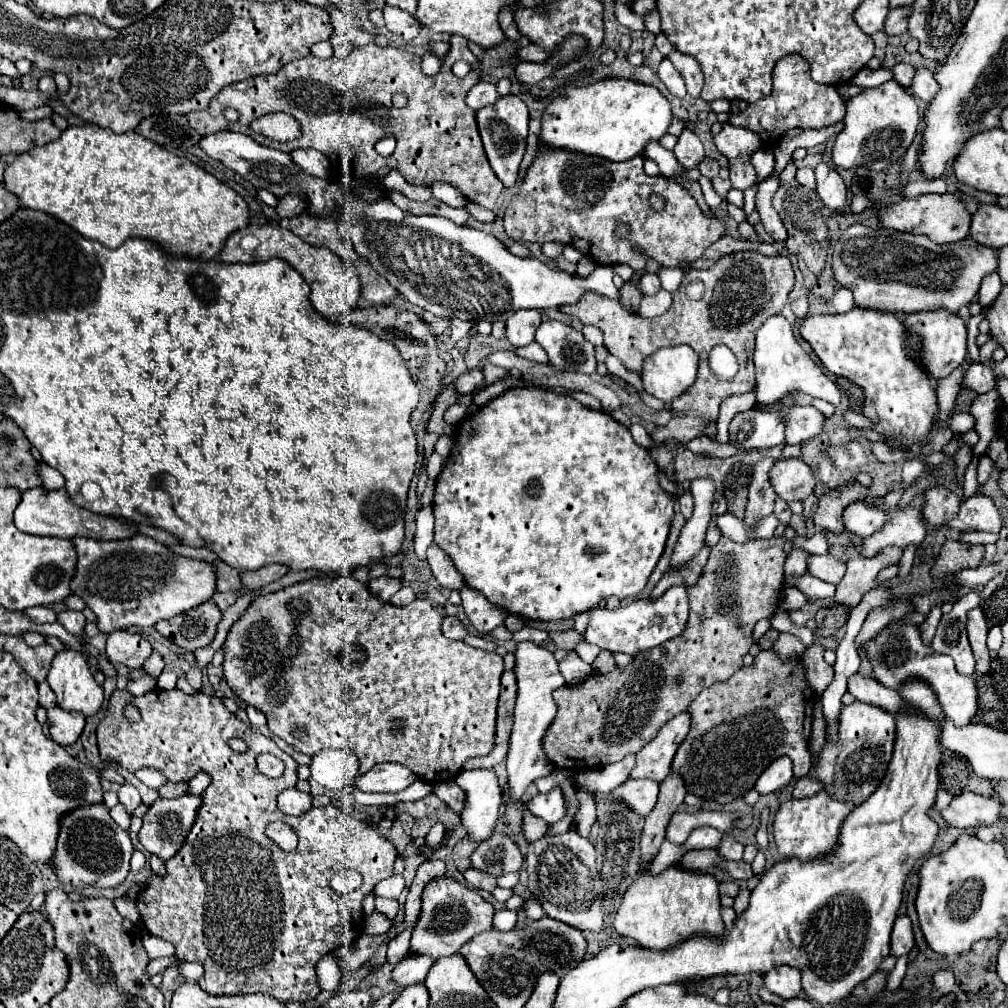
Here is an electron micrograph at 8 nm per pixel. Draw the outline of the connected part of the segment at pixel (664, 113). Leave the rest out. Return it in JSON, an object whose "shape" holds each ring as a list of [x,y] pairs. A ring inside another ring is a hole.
{"shape":[[[608,78],[590,86],[568,88],[562,96],[554,98],[542,114],[540,144],[552,150],[572,150],[624,162],[640,154],[650,140],[660,140],[668,132],[670,120],[670,102],[654,86]]]}

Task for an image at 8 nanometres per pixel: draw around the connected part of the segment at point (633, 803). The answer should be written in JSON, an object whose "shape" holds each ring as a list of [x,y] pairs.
{"shape":[[[628,778],[624,784],[614,788],[608,794],[608,802],[622,802],[632,812],[640,816],[648,816],[658,799],[659,783],[654,780],[632,780]]]}

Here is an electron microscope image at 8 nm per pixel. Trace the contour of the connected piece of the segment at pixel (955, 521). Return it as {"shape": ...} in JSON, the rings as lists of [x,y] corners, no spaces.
{"shape":[[[974,494],[972,498],[960,504],[958,514],[948,522],[948,528],[956,528],[960,532],[968,530],[984,530],[984,532],[1000,532],[1002,518],[998,508],[988,496]]]}

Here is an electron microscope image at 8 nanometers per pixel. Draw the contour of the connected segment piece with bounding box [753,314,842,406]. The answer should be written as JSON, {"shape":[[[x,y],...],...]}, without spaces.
{"shape":[[[782,314],[770,316],[756,332],[753,362],[756,371],[756,394],[758,394],[756,402],[762,402],[762,404],[778,402],[784,394],[788,394],[792,390],[802,390],[814,398],[828,400],[834,406],[840,404],[840,398],[842,398],[840,386],[836,382],[832,382],[812,362],[812,358],[800,348],[800,344],[794,338],[790,322]]]}

